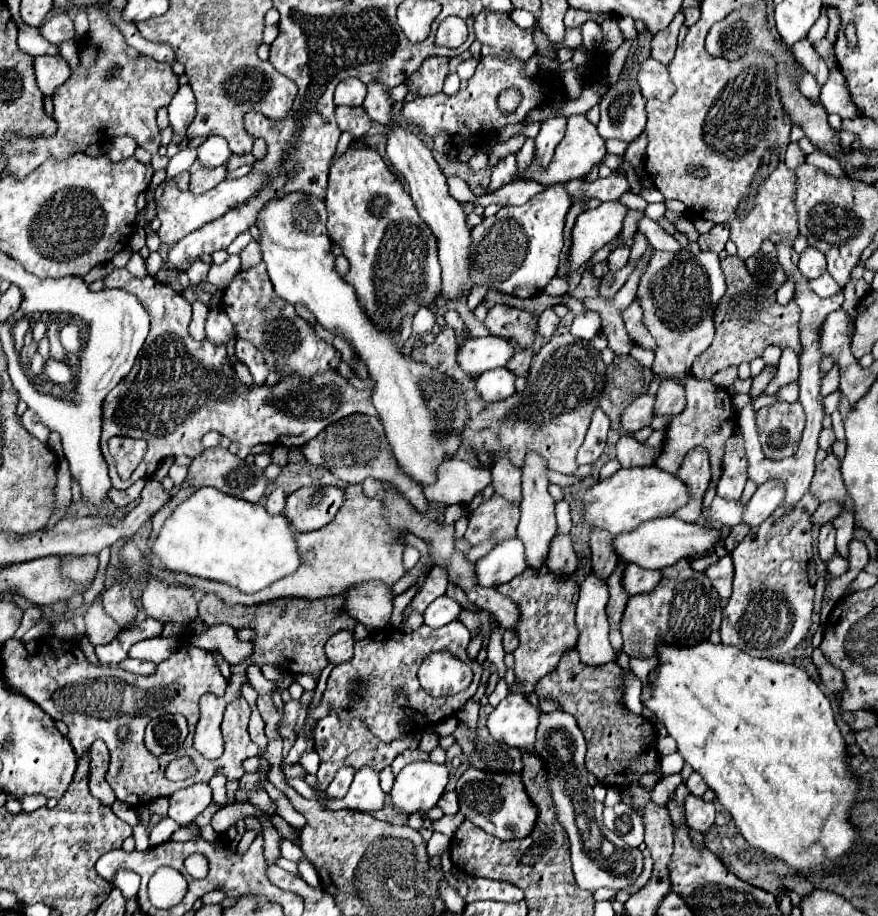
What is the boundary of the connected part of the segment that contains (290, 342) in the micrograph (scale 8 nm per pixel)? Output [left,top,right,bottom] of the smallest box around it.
[222,262,338,378]

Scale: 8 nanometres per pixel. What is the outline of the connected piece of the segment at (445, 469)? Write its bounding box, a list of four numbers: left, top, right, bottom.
[424,460,492,504]

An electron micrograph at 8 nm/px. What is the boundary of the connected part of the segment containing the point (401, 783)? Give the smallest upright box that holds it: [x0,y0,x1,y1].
[392,762,448,814]

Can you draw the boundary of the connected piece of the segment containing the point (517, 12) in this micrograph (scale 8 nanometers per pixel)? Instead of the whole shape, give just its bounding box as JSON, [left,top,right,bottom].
[510,9,536,29]

